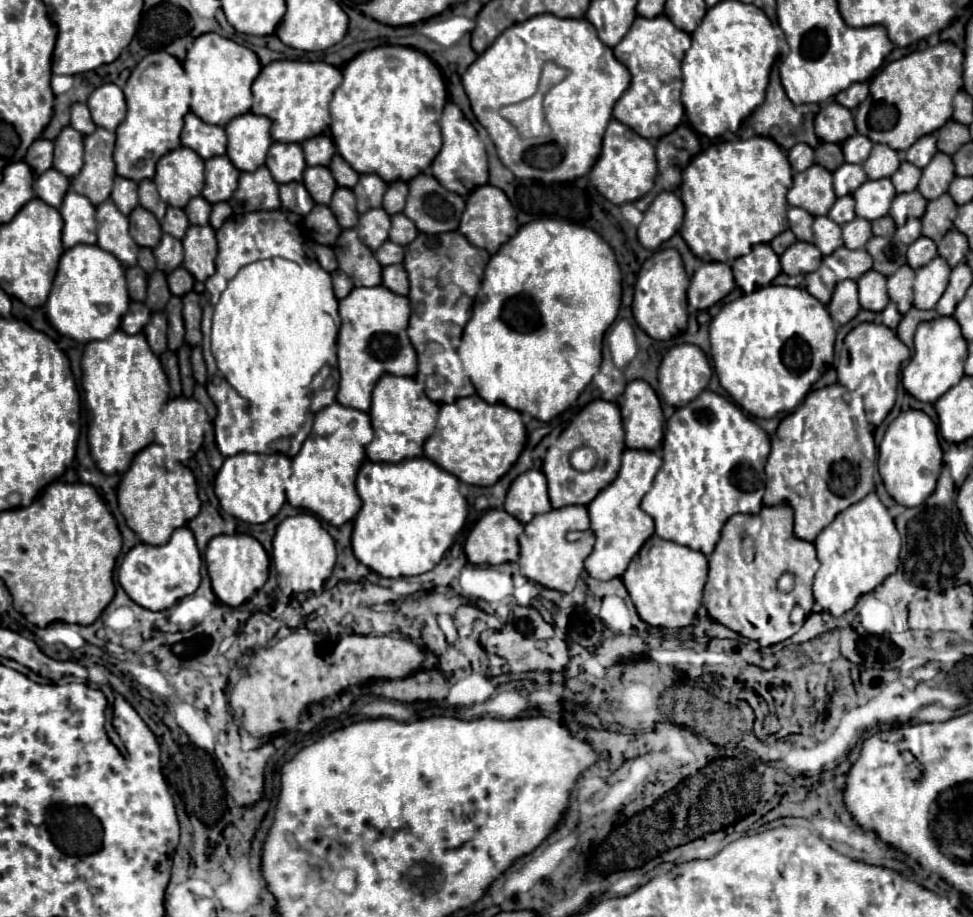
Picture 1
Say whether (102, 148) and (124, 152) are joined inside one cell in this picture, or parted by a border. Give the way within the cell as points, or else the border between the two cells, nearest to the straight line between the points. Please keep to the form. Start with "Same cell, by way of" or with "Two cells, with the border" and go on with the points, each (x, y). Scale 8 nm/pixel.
Two cells, with the border (115, 131), (116, 141), (115, 148), (113, 151), (113, 159), (115, 162), (115, 171), (117, 175)

